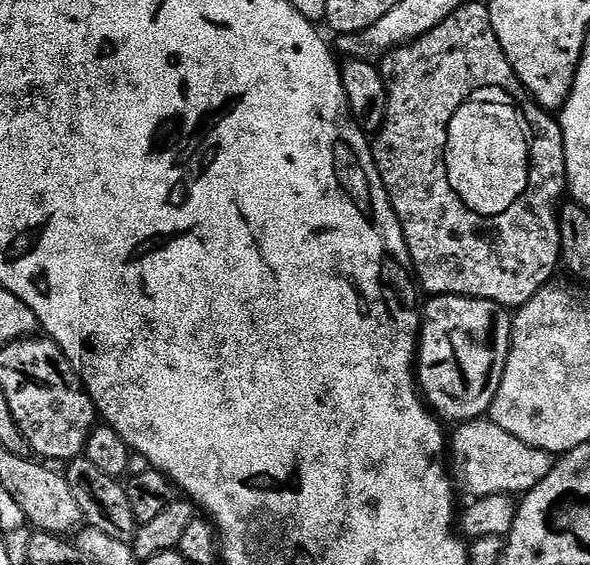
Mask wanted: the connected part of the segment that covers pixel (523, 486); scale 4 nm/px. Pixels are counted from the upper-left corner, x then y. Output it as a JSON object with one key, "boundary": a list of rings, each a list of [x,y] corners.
{"boundary":[[[490,420],[461,422],[450,434],[450,470],[455,481],[472,493],[473,499],[491,494],[523,496],[533,490],[551,472],[553,455],[542,448],[534,448],[518,436],[510,436],[506,428],[498,428]]]}

